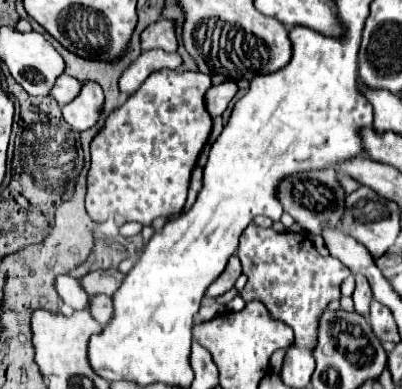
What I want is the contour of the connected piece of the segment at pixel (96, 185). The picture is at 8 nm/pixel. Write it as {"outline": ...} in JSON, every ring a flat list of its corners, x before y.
{"outline":[[161,69,149,75,147,81,107,117,103,131,91,143,91,169,87,173,85,205,95,223,111,219,119,227,129,221,149,225,161,215,175,215,183,209,191,173,211,133,211,115,205,107,205,93,211,85,211,77,199,71]]}

